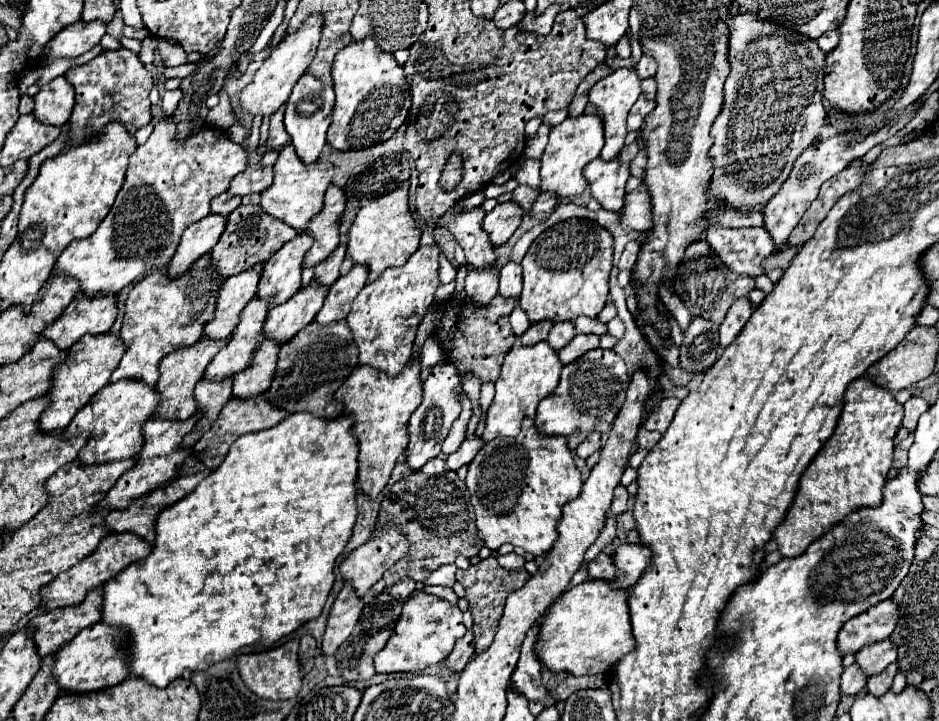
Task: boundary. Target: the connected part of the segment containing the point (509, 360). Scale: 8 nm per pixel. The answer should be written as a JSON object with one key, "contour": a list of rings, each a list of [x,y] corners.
{"contour":[[[515,339],[515,345],[507,353],[505,363],[501,367],[501,375],[495,383],[495,399],[487,409],[485,431],[481,439],[489,443],[495,437],[515,437],[515,433],[519,433],[521,429],[521,419],[523,417],[533,419],[539,401],[555,391],[561,369],[563,369],[563,363],[559,361],[557,353],[545,341],[533,347],[523,347],[521,341]]]}

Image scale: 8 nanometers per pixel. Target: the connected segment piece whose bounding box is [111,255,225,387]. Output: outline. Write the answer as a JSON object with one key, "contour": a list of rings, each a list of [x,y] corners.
{"contour":[[[203,255],[185,275],[177,279],[169,279],[165,271],[155,271],[135,283],[125,301],[125,307],[131,309],[127,309],[119,331],[119,337],[127,349],[119,367],[111,373],[111,381],[135,379],[155,387],[159,379],[159,361],[167,353],[199,341],[203,325],[213,317],[217,289],[223,285],[223,281],[225,279],[211,269],[209,257]]]}

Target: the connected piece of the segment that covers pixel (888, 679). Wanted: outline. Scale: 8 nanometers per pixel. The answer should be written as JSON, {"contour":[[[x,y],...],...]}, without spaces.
{"contour":[[[891,663],[891,665],[889,665],[887,669],[883,669],[879,675],[869,677],[869,681],[867,681],[867,691],[869,691],[873,697],[885,695],[885,693],[891,689],[891,683],[893,683],[893,677],[895,677],[897,671],[899,671],[897,663]]]}

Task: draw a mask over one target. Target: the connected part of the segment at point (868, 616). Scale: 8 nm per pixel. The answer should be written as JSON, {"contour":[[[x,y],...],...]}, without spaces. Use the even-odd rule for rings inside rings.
{"contour":[[[883,601],[883,603],[877,603],[875,607],[869,607],[865,613],[857,615],[855,619],[849,619],[841,627],[837,637],[839,653],[841,655],[857,653],[865,645],[887,639],[893,633],[897,619],[899,619],[899,613],[893,601]]]}

